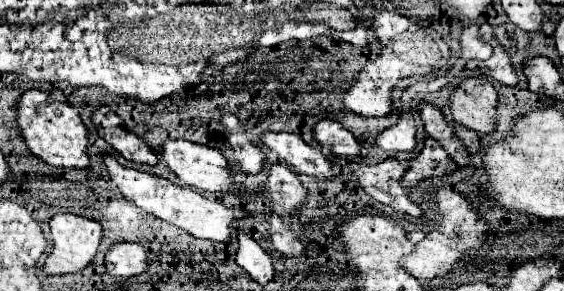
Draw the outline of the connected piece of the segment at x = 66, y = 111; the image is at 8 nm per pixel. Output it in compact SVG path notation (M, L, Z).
M28 90L18 102L18 124L26 146L46 164L62 168L90 168L88 130L80 120L78 110L68 104L62 90Z

